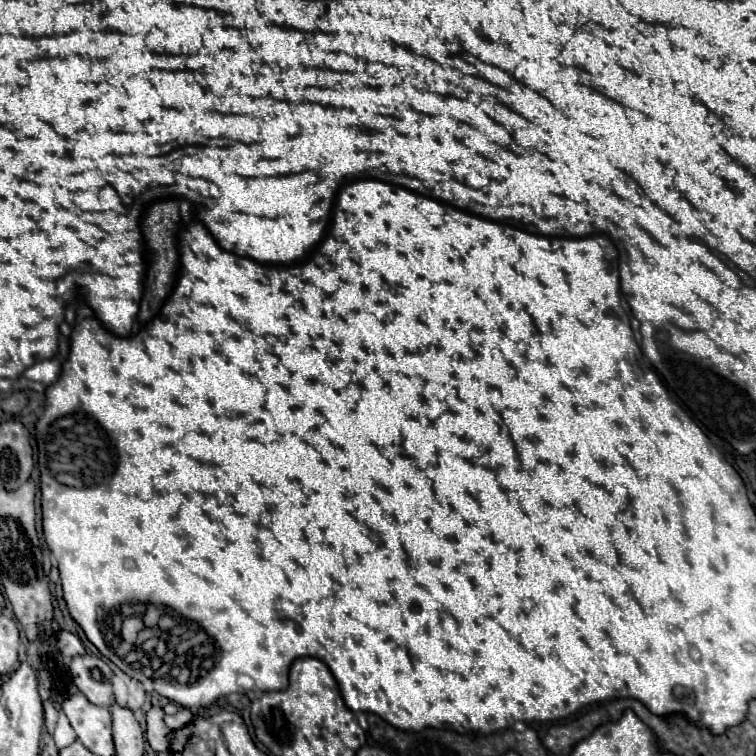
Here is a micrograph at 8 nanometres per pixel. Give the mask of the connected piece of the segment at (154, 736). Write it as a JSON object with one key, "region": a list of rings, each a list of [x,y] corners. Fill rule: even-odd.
{"region":[[[152,707],[148,711],[148,729],[146,729],[146,737],[150,747],[158,753],[158,751],[166,751],[168,749],[168,733],[170,729],[164,725],[162,721],[164,711],[160,707]]]}

